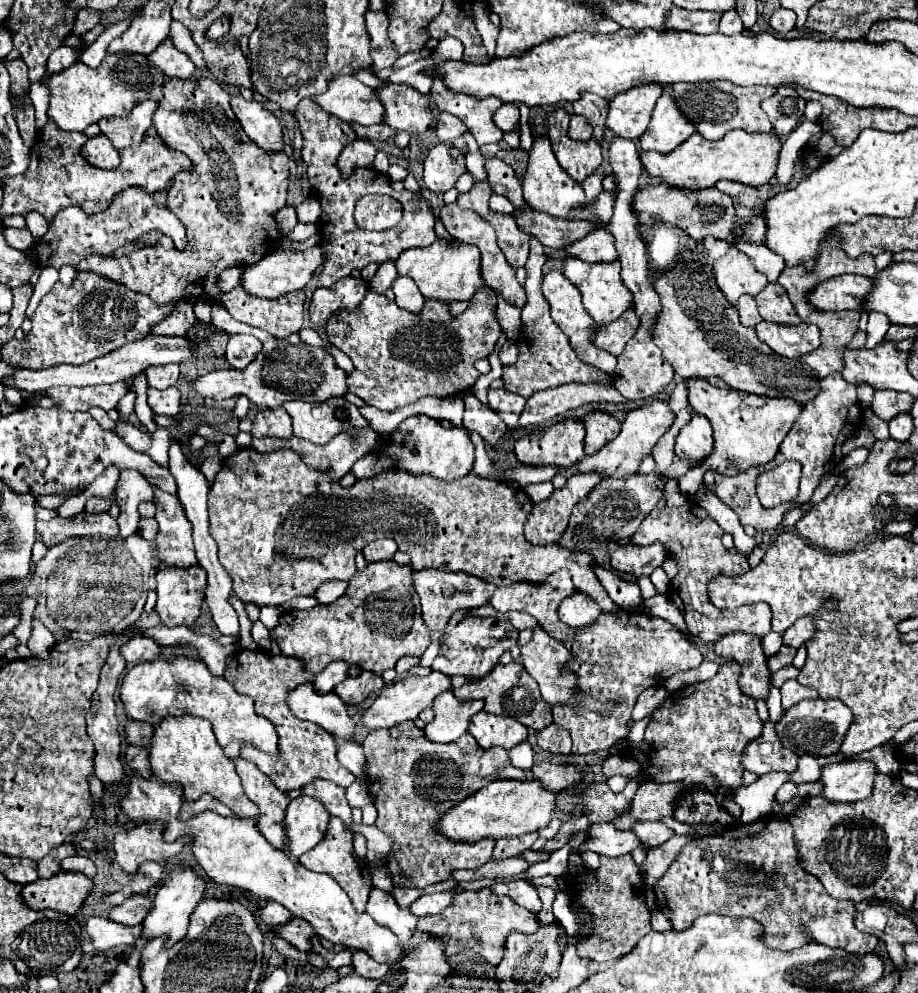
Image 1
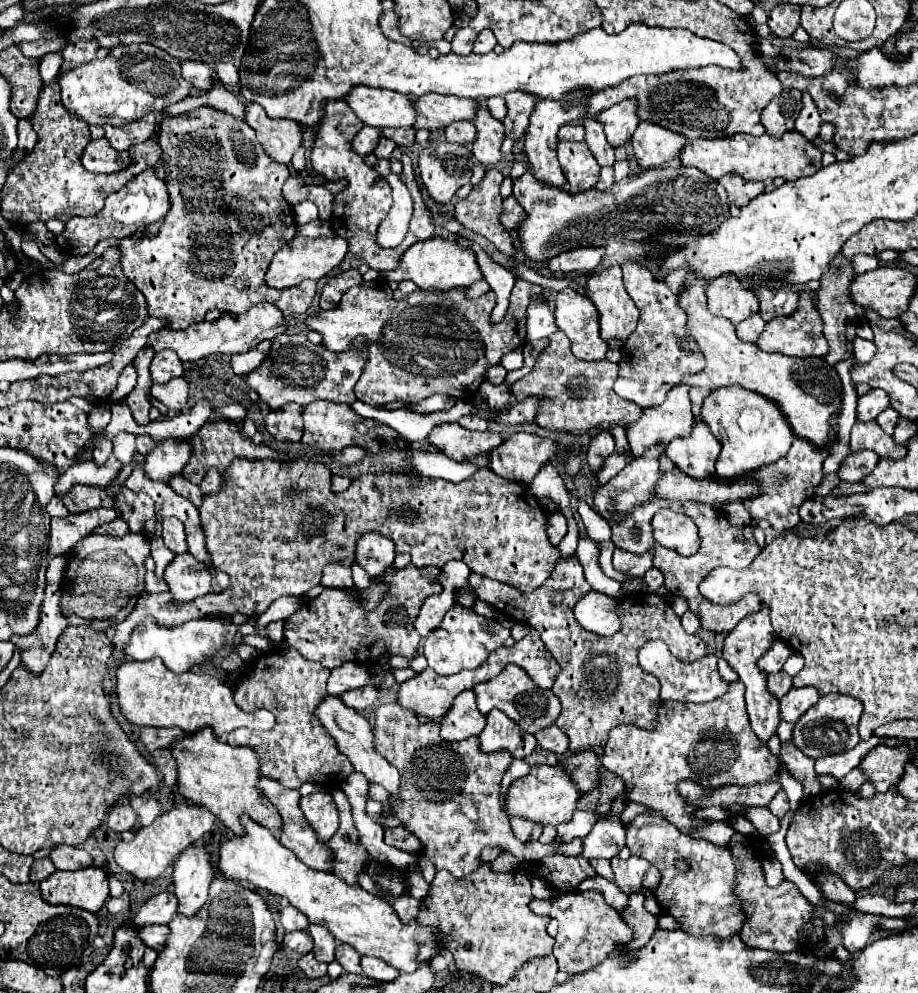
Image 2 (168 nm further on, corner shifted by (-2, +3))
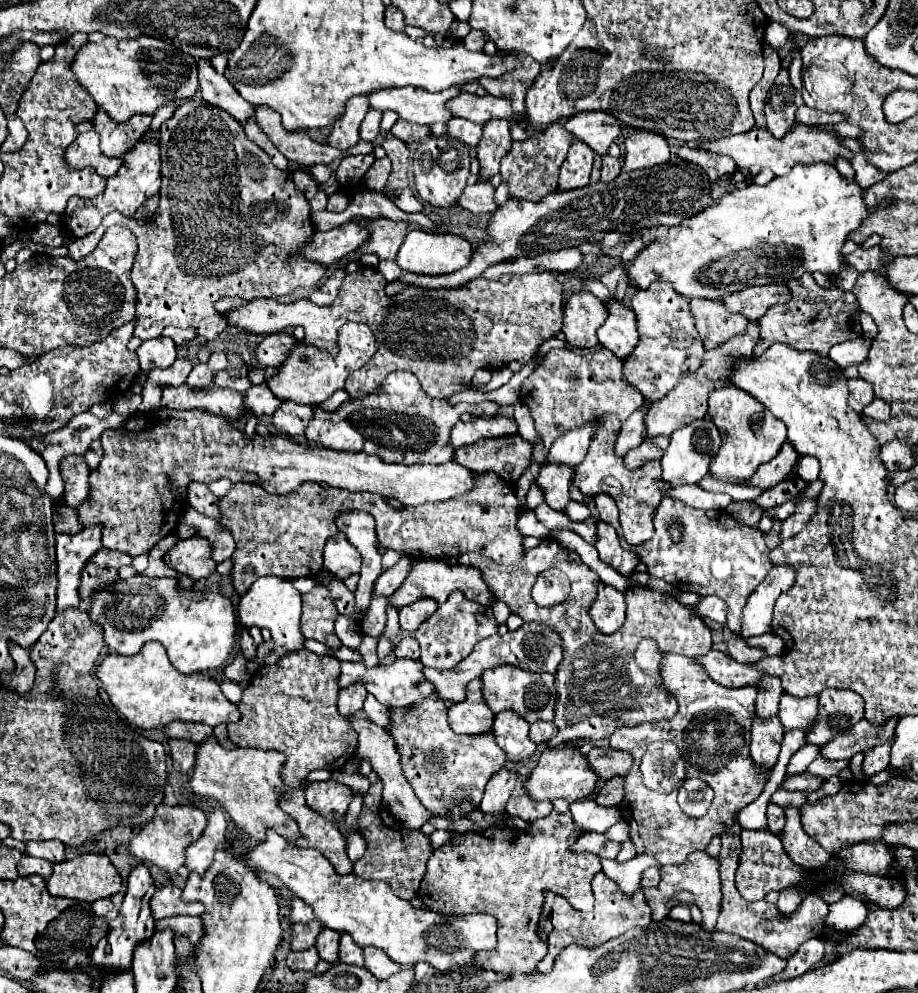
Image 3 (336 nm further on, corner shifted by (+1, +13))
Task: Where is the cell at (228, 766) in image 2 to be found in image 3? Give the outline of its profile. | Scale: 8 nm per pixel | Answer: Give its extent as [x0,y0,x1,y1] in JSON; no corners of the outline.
[191,736,299,842]

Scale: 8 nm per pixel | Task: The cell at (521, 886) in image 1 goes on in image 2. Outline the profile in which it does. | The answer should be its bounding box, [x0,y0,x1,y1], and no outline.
[530,890,634,974]

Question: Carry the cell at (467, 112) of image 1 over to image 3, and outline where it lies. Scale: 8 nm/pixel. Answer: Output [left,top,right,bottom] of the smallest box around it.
[475,118,513,178]

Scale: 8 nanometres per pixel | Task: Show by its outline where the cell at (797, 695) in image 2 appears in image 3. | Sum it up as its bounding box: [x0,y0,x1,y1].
[779,694,817,730]

